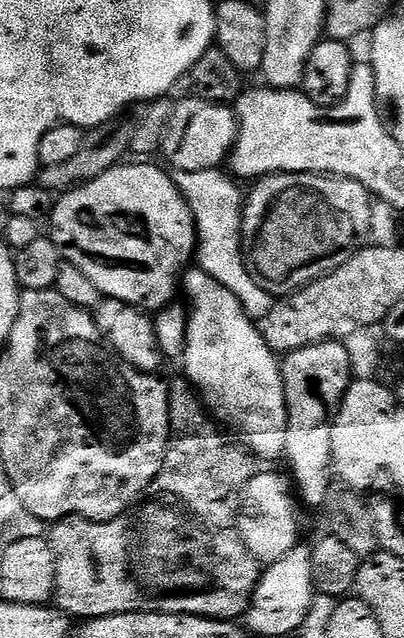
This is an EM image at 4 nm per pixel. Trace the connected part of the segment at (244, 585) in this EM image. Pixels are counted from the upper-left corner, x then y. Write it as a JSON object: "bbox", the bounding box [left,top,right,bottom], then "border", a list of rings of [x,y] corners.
{"bbox":[50,376,262,621],"border":[[[179,376],[168,381],[168,402],[172,412],[168,453],[162,471],[152,480],[142,500],[127,513],[109,521],[64,517],[51,526],[50,540],[56,556],[54,605],[73,619],[130,611],[162,611],[213,617],[215,621],[236,621],[247,614],[260,581],[262,563],[242,539],[238,514],[240,496],[248,480],[258,471],[258,461],[205,412],[201,398],[187,376]]]}

